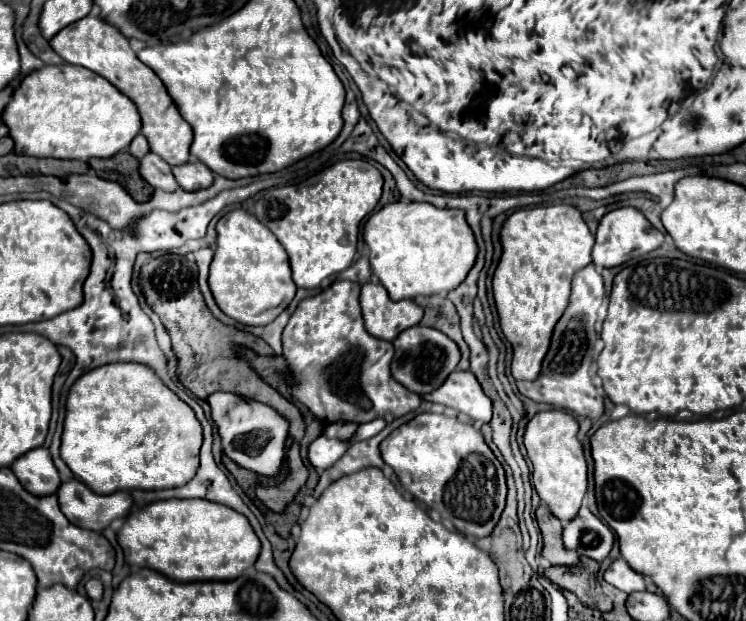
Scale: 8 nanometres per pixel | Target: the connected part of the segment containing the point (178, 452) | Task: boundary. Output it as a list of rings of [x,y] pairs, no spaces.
[[[110,363],[84,373],[66,399],[66,419],[60,455],[70,471],[88,483],[92,491],[110,495],[130,489],[170,489],[186,485],[198,469],[198,453],[202,447],[202,425],[194,411],[178,399],[160,377],[142,363]]]

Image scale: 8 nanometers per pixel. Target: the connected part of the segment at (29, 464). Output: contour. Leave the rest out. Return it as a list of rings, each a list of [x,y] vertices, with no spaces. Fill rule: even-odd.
[[[44,447],[24,453],[16,459],[12,471],[32,495],[52,495],[60,487],[58,469],[52,463],[50,451]]]

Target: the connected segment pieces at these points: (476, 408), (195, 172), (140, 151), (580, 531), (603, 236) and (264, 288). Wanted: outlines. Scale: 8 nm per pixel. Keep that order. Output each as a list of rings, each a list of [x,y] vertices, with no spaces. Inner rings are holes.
[[[452,371],[452,375],[448,375],[448,379],[442,383],[442,387],[424,395],[422,399],[440,403],[450,412],[457,414],[459,421],[470,423],[478,430],[492,419],[492,401],[484,395],[480,383],[470,371]]]
[[[186,161],[182,165],[176,165],[172,167],[172,173],[184,191],[198,191],[212,183],[210,169],[200,161]]]
[[[136,135],[136,137],[132,139],[132,143],[128,145],[128,151],[130,151],[130,155],[134,155],[136,159],[140,159],[142,155],[146,155],[146,153],[148,153],[148,143],[146,143],[144,135]]]
[[[582,507],[576,519],[564,523],[562,539],[566,549],[572,549],[578,555],[586,555],[600,563],[612,549],[614,533],[606,523],[590,513],[588,507]]]
[[[620,207],[610,213],[606,213],[596,231],[596,243],[592,249],[592,263],[598,267],[618,267],[634,257],[640,257],[644,253],[650,253],[658,249],[664,243],[664,235],[650,225],[650,221],[642,215],[640,209],[636,207]]]
[[[244,209],[228,211],[216,225],[218,239],[216,239],[216,253],[210,263],[210,291],[218,303],[218,307],[232,319],[244,325],[268,325],[272,323],[294,299],[296,295],[296,283],[292,281],[292,271],[288,263],[288,255],[276,235],[268,231],[254,215],[246,213]]]

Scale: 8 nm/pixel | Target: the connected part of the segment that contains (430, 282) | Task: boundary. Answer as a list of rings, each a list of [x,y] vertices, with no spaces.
[[[396,201],[372,213],[362,237],[370,249],[370,269],[392,299],[448,293],[456,289],[472,269],[478,245],[460,209],[438,209],[430,203]]]

